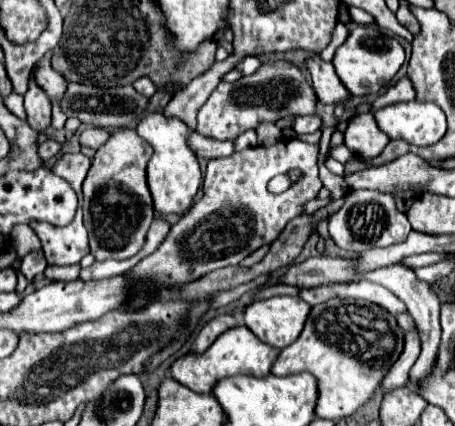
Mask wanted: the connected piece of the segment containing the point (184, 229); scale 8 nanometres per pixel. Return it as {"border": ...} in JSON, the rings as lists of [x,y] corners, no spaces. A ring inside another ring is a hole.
{"border":[[[282,138],[272,148],[256,146],[256,148],[236,152],[228,158],[210,160],[206,168],[206,176],[204,176],[204,196],[192,206],[192,212],[188,212],[188,216],[182,216],[170,228],[160,248],[156,248],[156,252],[140,260],[136,268],[124,272],[124,276],[132,276],[132,280],[134,278],[146,280],[146,276],[152,276],[152,280],[156,280],[158,284],[188,284],[212,270],[218,270],[224,266],[236,266],[260,246],[272,244],[278,238],[278,234],[284,230],[284,226],[302,212],[302,204],[316,198],[318,190],[322,188],[322,182],[318,178],[318,154],[320,154],[320,144],[306,144],[296,138]],[[288,170],[300,170],[304,174],[302,180],[290,186],[282,194],[270,194],[266,190],[268,180],[278,174],[286,174]]]}

